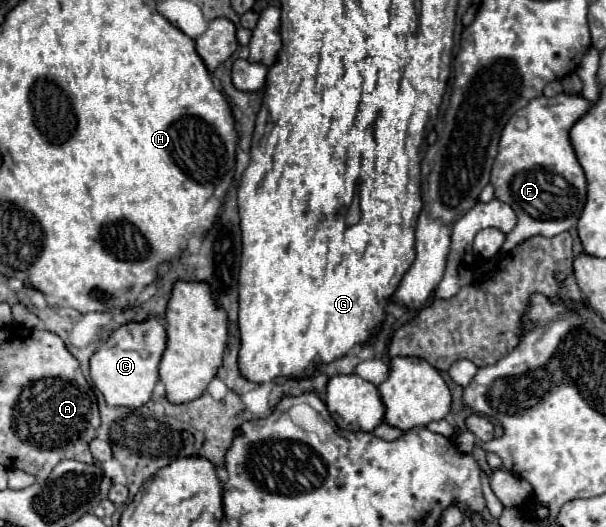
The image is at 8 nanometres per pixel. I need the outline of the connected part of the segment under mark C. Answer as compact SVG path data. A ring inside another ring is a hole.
M150 317L142 323L130 321L110 333L106 343L90 359L90 377L102 391L108 405L142 407L150 401L154 385L158 381L158 365L166 347L166 329L158 317Z

